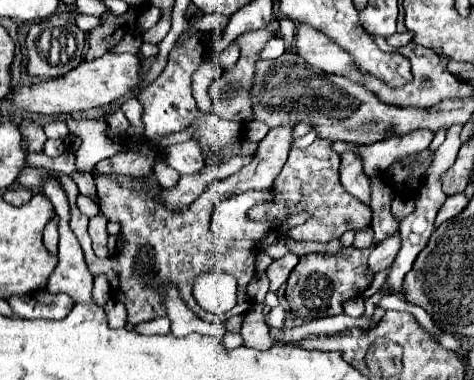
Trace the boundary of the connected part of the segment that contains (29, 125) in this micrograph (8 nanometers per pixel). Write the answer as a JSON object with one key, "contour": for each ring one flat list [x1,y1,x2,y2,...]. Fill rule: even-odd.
{"contour":[[23,122,21,130,25,132,25,138,27,138,27,152,39,152,39,150,43,150,43,144,47,140,43,128,39,128,33,122]]}

